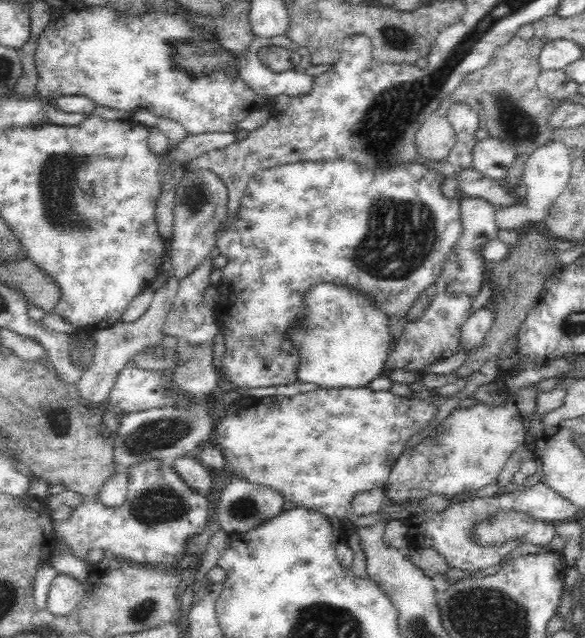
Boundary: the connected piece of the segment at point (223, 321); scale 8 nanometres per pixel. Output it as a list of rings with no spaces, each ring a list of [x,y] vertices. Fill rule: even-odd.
[[[335,158],[335,160],[321,160],[321,162],[293,162],[293,164],[285,164],[285,166],[273,166],[273,168],[269,168],[269,170],[259,170],[259,172],[249,180],[249,186],[247,186],[247,190],[245,190],[245,194],[243,194],[243,198],[241,198],[241,204],[237,204],[233,216],[229,216],[229,222],[225,224],[225,228],[223,228],[223,232],[221,232],[219,240],[217,240],[217,248],[221,250],[219,254],[227,258],[227,264],[221,268],[221,282],[217,284],[217,288],[219,288],[219,308],[215,308],[217,322],[219,322],[219,326],[221,326],[221,334],[223,334],[223,346],[225,346],[221,364],[223,364],[223,372],[227,374],[227,378],[229,378],[231,382],[235,382],[237,386],[245,386],[245,388],[255,388],[255,386],[275,386],[275,390],[277,390],[281,384],[295,384],[295,382],[299,380],[299,364],[303,362],[303,360],[301,360],[303,354],[301,354],[301,350],[297,350],[297,346],[301,346],[301,344],[295,342],[295,332],[301,332],[301,330],[309,328],[309,322],[311,322],[311,320],[307,320],[307,316],[305,316],[305,312],[309,312],[309,310],[307,310],[307,304],[305,304],[305,300],[307,300],[305,296],[309,296],[309,292],[315,290],[313,286],[319,286],[319,284],[323,284],[323,282],[325,282],[325,284],[333,284],[335,288],[341,288],[341,290],[349,290],[349,292],[359,294],[361,298],[365,298],[365,300],[371,304],[373,310],[377,310],[377,314],[385,314],[387,320],[391,320],[391,318],[405,318],[405,316],[411,312],[411,308],[413,308],[415,300],[419,298],[419,294],[421,294],[427,286],[431,286],[433,282],[437,282],[437,278],[439,278],[439,274],[441,274],[441,270],[443,270],[445,258],[447,258],[447,254],[449,254],[453,242],[455,242],[457,236],[459,236],[461,204],[459,204],[457,200],[449,200],[449,198],[443,194],[445,180],[447,180],[447,176],[443,176],[443,174],[439,174],[439,172],[435,172],[435,170],[431,170],[431,168],[427,168],[427,166],[423,166],[421,162],[399,162],[399,164],[391,164],[391,166],[383,166],[383,164],[381,164],[379,168],[367,168],[365,164],[359,164],[359,162],[355,162],[355,160]]]

